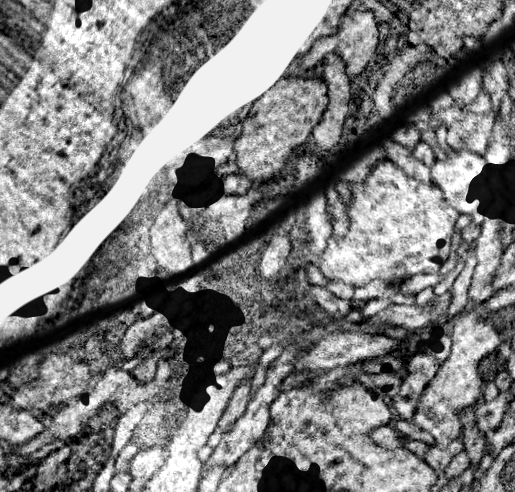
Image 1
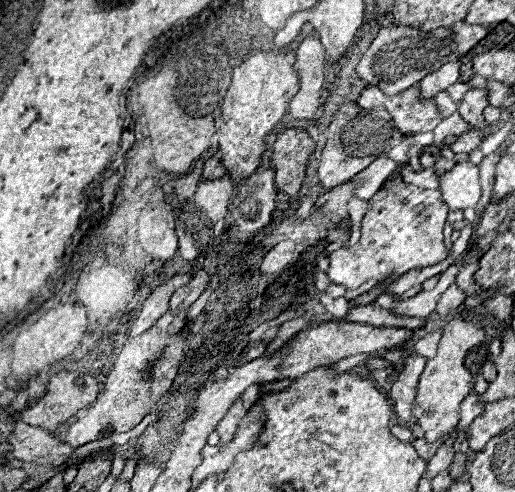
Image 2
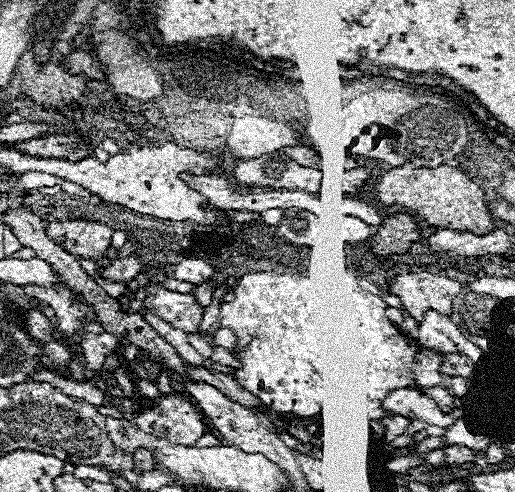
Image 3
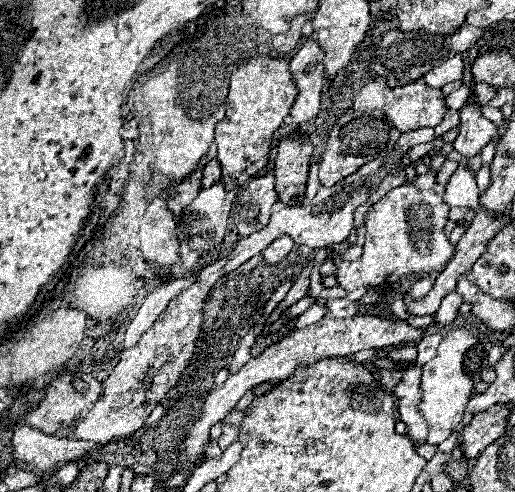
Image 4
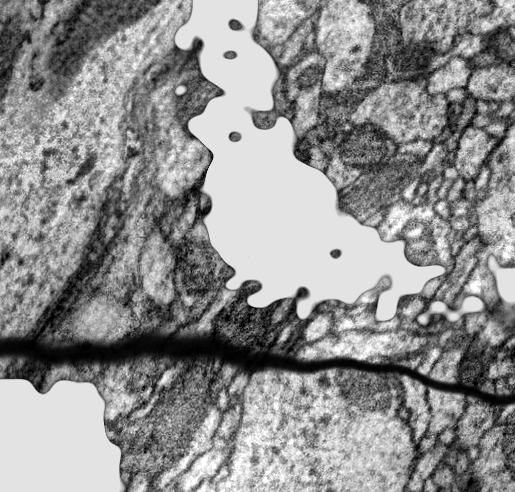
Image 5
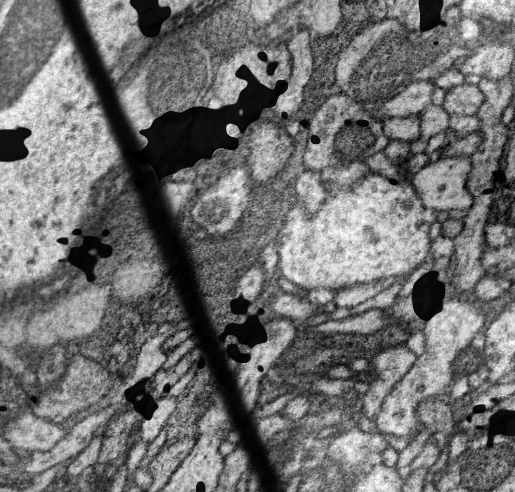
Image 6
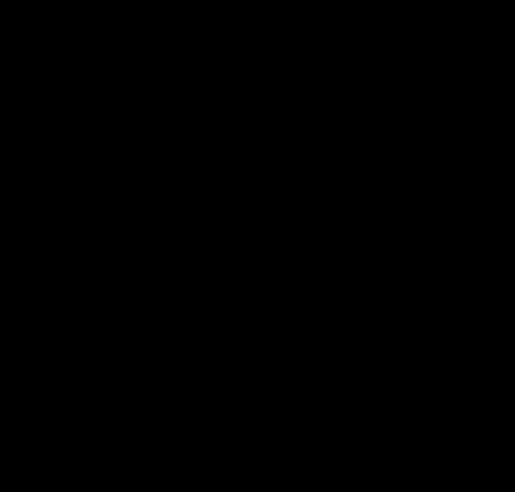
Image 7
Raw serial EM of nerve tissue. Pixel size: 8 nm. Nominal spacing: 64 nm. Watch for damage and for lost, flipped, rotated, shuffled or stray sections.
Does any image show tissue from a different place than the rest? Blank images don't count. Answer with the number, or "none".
none

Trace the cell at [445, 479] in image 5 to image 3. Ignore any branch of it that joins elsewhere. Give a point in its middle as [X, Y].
[66, 487]

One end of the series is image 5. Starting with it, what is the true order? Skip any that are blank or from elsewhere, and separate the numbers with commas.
5, 4, 2, 1, 6, 3

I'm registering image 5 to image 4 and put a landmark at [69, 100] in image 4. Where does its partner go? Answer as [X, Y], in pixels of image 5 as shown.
[68, 109]

